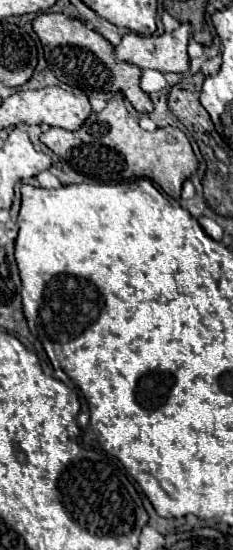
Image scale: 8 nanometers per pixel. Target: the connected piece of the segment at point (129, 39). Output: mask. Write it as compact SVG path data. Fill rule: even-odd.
M182 23L172 33L152 37L126 33L122 37L122 43L116 47L116 59L134 63L140 69L156 69L162 73L186 73L190 67L190 57L186 51L190 35L190 23Z

